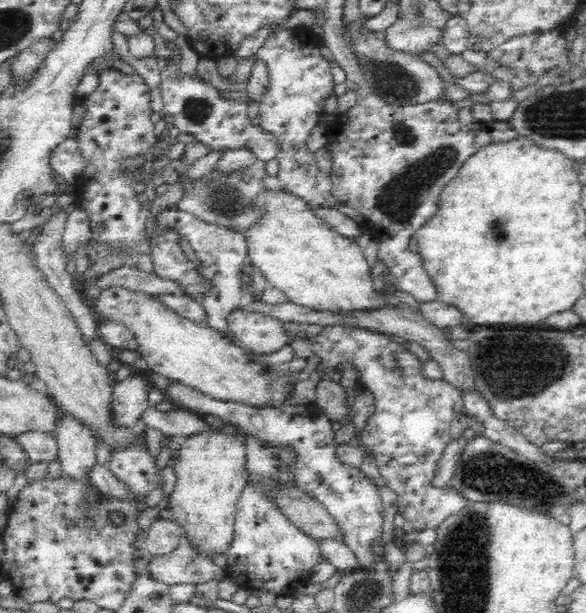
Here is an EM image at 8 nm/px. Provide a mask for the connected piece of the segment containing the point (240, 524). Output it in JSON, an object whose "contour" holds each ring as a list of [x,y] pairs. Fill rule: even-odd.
{"contour":[[[252,431],[245,433],[245,448],[247,461],[245,463],[245,474],[247,481],[243,490],[238,496],[235,505],[235,520],[233,521],[233,534],[231,540],[227,543],[226,561],[228,565],[224,572],[228,578],[233,579],[239,587],[246,589],[274,589],[281,596],[290,596],[290,593],[297,587],[302,587],[311,578],[311,571],[314,567],[318,567],[318,562],[322,560],[322,544],[317,537],[308,535],[302,531],[292,518],[286,515],[282,504],[280,504],[280,496],[278,493],[288,493],[288,491],[299,491],[305,493],[310,498],[318,499],[318,492],[314,488],[304,490],[302,486],[298,486],[296,482],[296,473],[298,473],[298,450],[294,448],[294,444],[290,442],[266,442],[264,438],[260,438],[258,434]]]}

